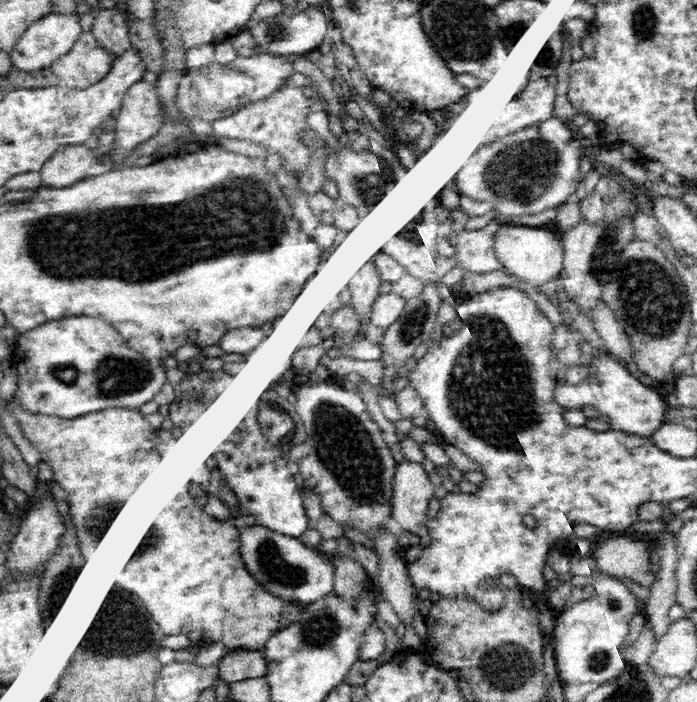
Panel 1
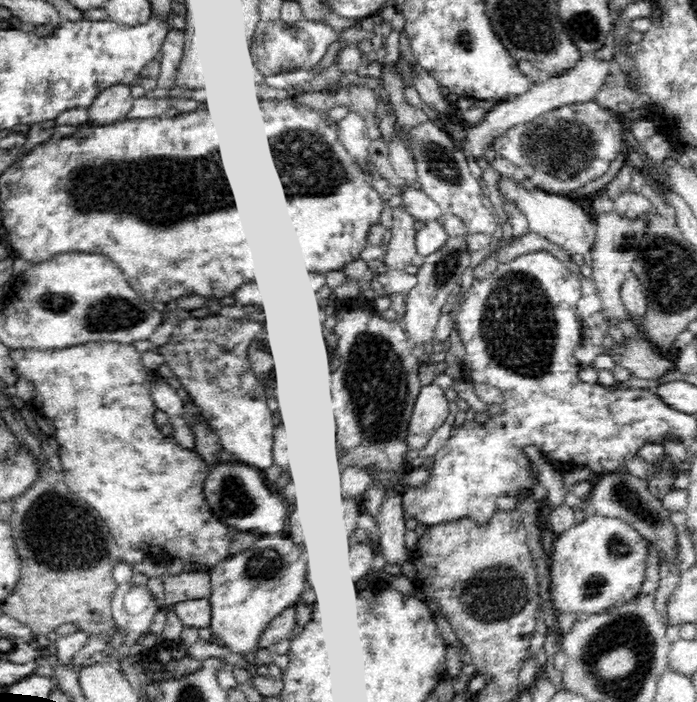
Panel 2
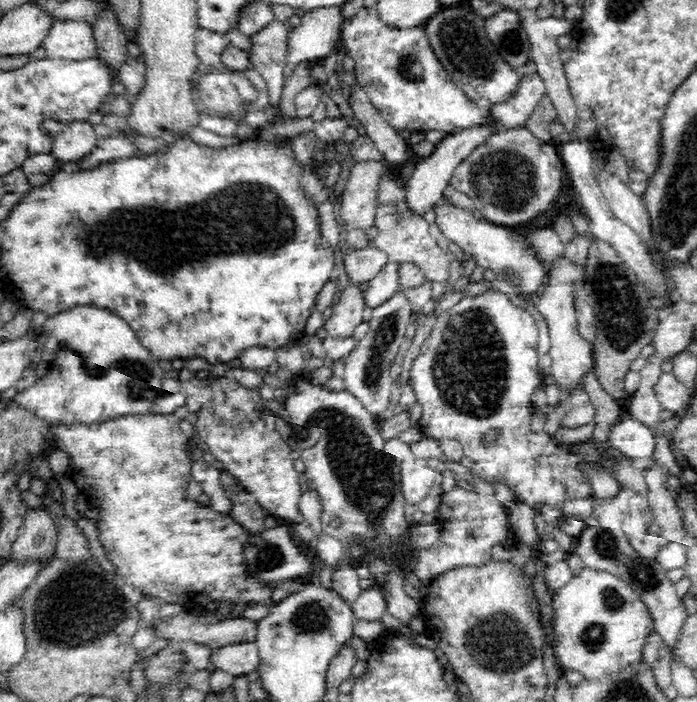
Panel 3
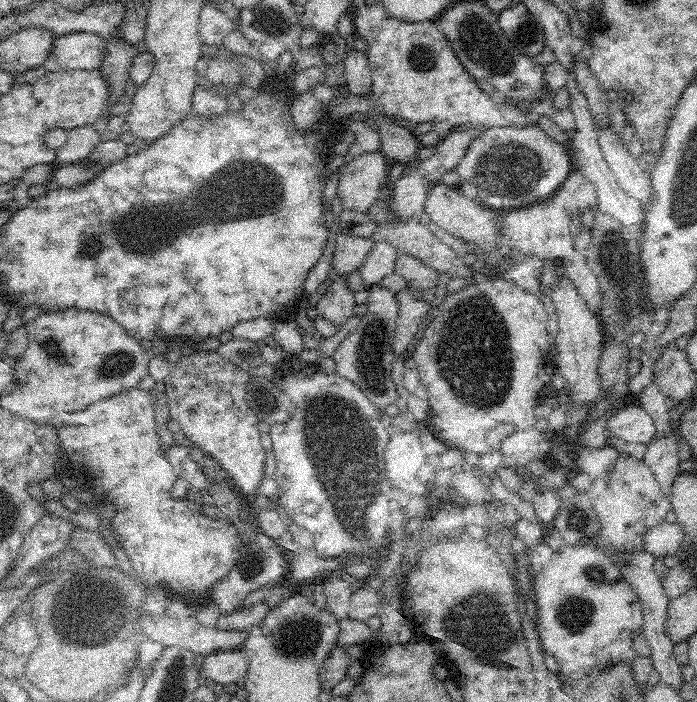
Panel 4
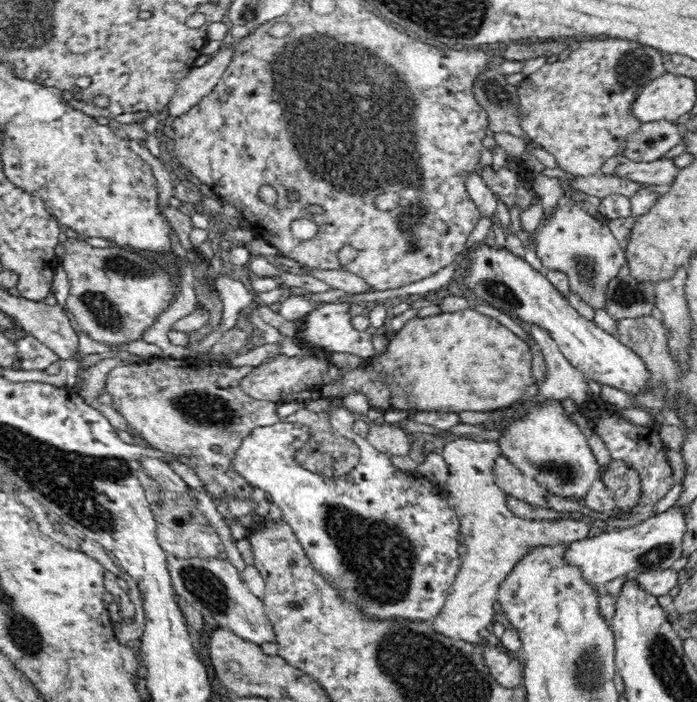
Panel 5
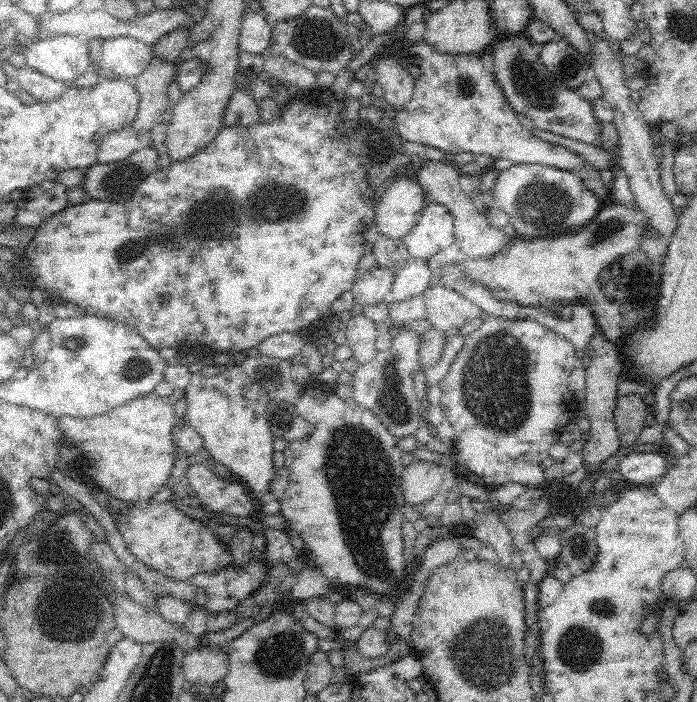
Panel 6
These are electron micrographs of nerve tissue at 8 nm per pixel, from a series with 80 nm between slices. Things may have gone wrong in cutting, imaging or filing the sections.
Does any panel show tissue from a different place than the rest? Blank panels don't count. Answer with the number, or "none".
5

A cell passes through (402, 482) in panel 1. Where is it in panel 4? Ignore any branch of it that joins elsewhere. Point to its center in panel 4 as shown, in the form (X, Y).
(405, 454)

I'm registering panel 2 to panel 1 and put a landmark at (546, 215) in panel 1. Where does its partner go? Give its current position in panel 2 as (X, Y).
(582, 191)

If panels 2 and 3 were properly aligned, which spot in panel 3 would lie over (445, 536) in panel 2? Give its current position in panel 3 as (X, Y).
(447, 588)

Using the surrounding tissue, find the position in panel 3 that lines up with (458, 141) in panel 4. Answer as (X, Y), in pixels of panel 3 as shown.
(452, 151)

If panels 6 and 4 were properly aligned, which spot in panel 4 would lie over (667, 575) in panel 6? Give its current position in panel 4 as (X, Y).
(658, 532)

